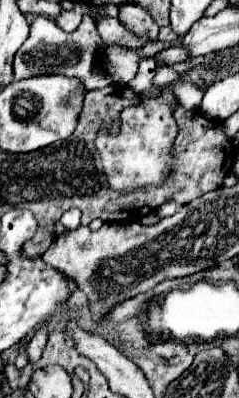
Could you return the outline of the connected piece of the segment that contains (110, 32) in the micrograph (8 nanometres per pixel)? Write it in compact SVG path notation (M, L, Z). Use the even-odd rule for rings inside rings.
M101 17L95 25L97 25L97 31L105 45L121 45L125 49L135 49L135 51L145 45L137 35L133 37L129 31L125 31L125 27L119 23L119 19Z

